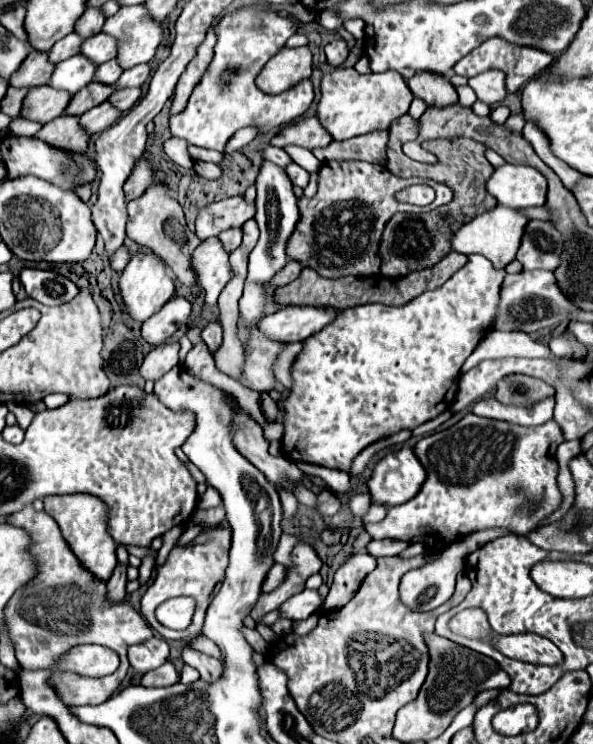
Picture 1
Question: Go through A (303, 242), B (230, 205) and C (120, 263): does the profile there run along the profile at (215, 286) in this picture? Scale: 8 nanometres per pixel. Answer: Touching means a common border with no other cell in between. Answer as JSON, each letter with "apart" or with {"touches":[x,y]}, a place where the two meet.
{"A":"apart","B":{"touches":[210,237]},"C":"apart"}

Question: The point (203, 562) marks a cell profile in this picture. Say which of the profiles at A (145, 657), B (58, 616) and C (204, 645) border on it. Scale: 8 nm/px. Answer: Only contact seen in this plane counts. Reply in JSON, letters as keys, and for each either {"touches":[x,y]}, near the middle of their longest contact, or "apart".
{"A":{"touches":[162,637]},"B":{"touches":[147,622]},"C":{"touches":[195,638]}}

